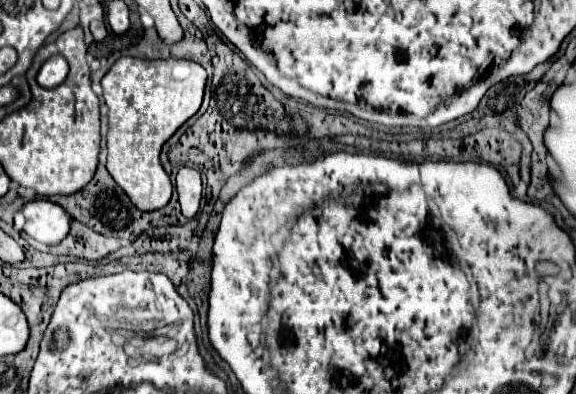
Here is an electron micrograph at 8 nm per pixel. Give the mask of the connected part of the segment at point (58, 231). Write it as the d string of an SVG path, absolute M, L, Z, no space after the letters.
M45 198L31 200L21 208L25 216L25 234L43 244L59 244L69 232L69 216L61 206Z

